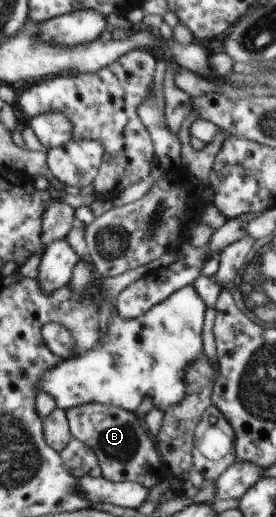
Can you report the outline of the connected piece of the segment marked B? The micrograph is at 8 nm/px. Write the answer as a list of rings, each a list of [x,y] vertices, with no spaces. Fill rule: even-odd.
[[[89,403],[66,410],[73,438],[93,450],[102,477],[111,482],[133,481],[148,489],[159,483],[162,458],[149,434],[141,427],[135,412],[101,403]]]

